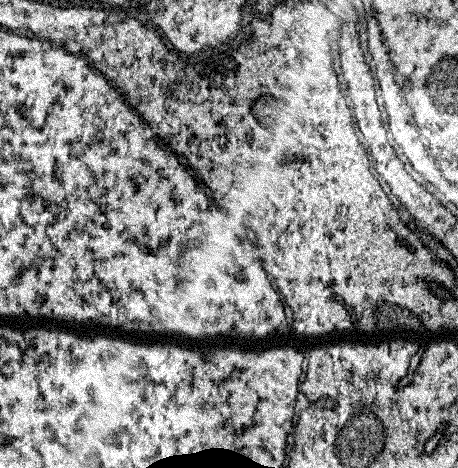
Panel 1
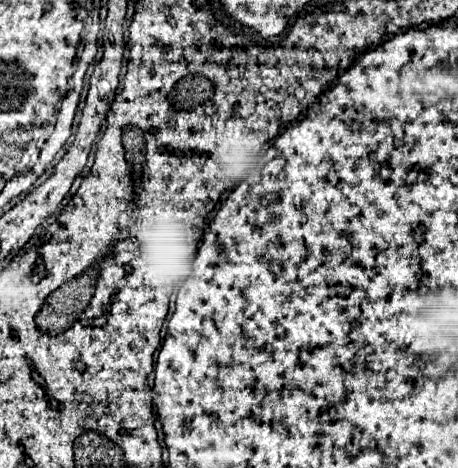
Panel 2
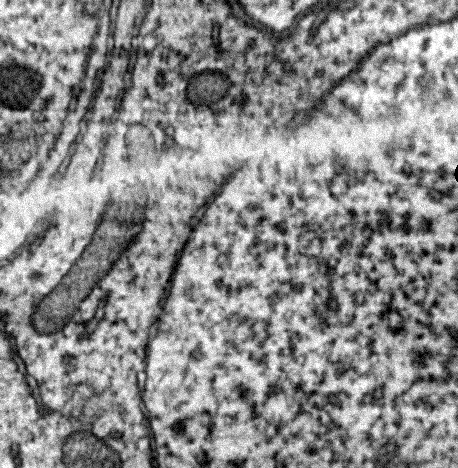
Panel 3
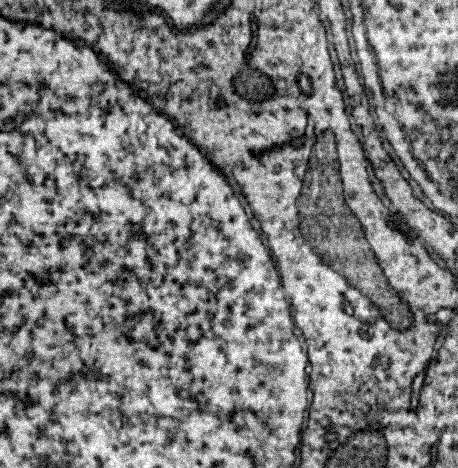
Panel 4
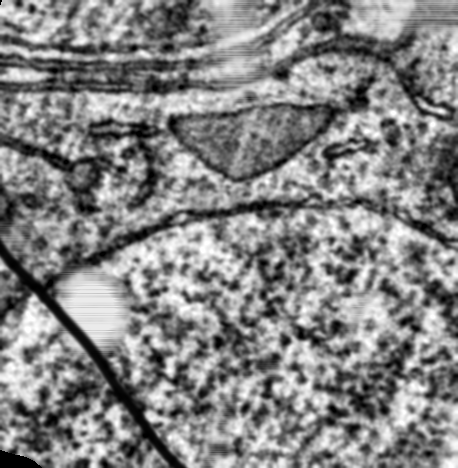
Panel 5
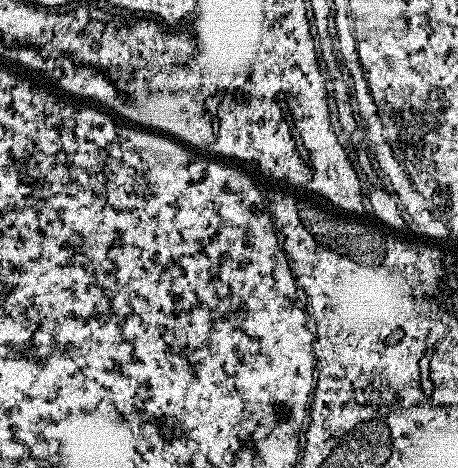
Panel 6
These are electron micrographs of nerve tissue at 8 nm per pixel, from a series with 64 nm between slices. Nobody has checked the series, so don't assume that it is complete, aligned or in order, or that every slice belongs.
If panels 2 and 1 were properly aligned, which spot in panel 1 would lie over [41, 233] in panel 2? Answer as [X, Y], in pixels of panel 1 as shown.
[421, 247]

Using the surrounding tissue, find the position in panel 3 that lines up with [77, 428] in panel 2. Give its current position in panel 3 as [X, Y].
[69, 429]

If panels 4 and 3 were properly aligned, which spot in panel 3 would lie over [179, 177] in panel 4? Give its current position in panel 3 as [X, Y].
[270, 177]

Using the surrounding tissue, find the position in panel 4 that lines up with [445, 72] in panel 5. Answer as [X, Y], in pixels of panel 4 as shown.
[455, 389]

